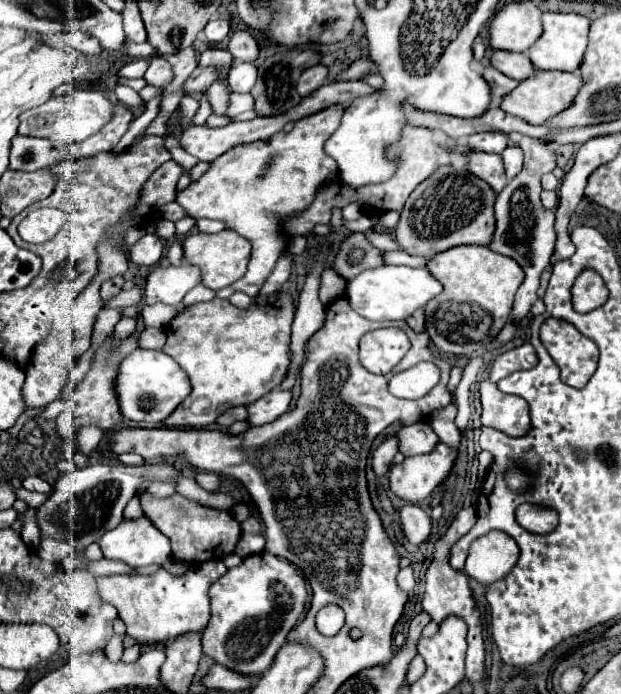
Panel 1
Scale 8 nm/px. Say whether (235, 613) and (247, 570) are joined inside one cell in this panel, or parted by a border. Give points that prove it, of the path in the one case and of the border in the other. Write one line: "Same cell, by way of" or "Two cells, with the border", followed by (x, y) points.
Same cell, by way of (248, 594)

